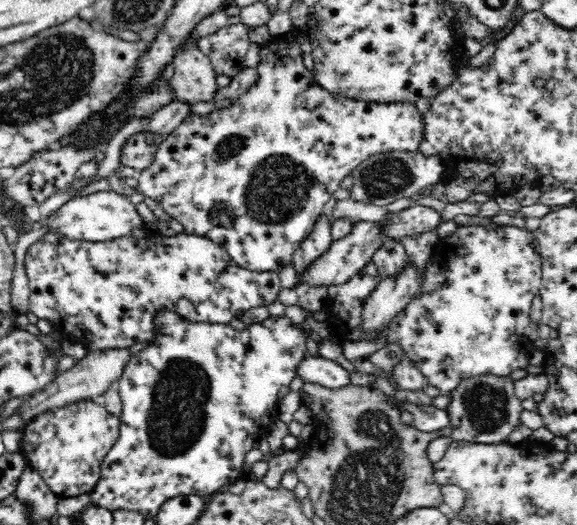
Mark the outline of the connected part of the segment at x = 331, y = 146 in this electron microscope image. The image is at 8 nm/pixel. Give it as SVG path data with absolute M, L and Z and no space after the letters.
M290 39L270 40L262 45L260 62L256 67L257 81L239 95L237 100L222 110L213 110L210 114L200 116L189 114L181 125L171 133L163 136L163 141L157 145L151 165L147 165L138 179L138 189L143 196L155 200L171 218L183 226L184 233L198 235L221 245L232 261L249 271L276 271L279 272L285 265L292 263L295 249L304 238L307 238L319 215L323 214L323 206L333 198L333 193L340 189L339 183L351 174L361 161L365 161L371 153L402 149L415 151L423 137L423 114L415 108L413 102L373 103L363 100L337 98L331 92L323 89L311 73L311 70L301 60L301 49L297 42Z

